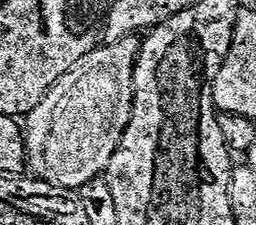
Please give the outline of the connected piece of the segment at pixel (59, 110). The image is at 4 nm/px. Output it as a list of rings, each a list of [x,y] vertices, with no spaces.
[[[103,48],[93,50],[79,66],[54,83],[26,116],[28,127],[22,130],[26,166],[49,188],[60,192],[79,191],[107,171],[114,152],[120,147],[134,103],[128,95],[125,75],[123,78],[107,62],[108,54]]]

